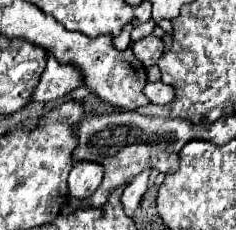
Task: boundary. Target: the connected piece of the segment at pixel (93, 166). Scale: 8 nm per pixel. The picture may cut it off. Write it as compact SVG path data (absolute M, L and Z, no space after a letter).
M93 161L75 163L75 167L69 175L69 193L71 193L71 197L77 197L77 199L91 197L101 185L103 173L105 173L105 167L99 165L99 163L93 163Z

